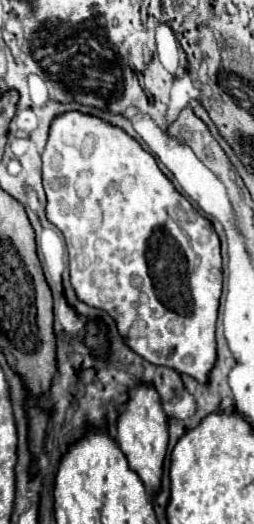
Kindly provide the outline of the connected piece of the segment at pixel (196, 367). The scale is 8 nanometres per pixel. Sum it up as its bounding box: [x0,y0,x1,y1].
[42,112,222,384]

